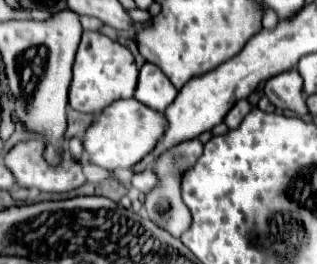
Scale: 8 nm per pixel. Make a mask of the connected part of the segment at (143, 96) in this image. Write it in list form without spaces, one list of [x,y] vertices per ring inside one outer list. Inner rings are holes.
[[[146,62],[140,68],[138,86],[134,92],[134,98],[138,102],[142,102],[144,106],[156,112],[164,112],[174,102],[176,94],[178,90],[170,84],[170,80],[162,74],[162,70],[158,70],[158,66]]]

